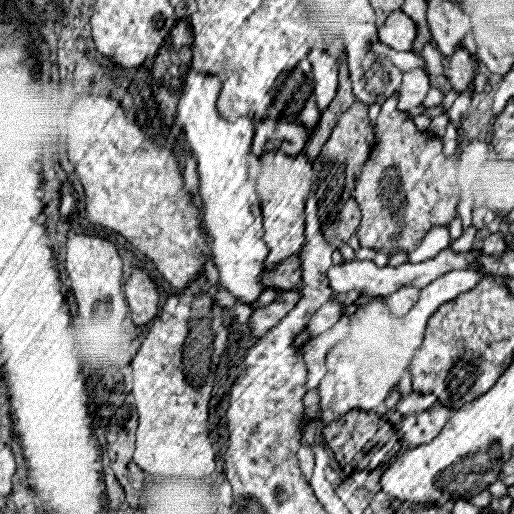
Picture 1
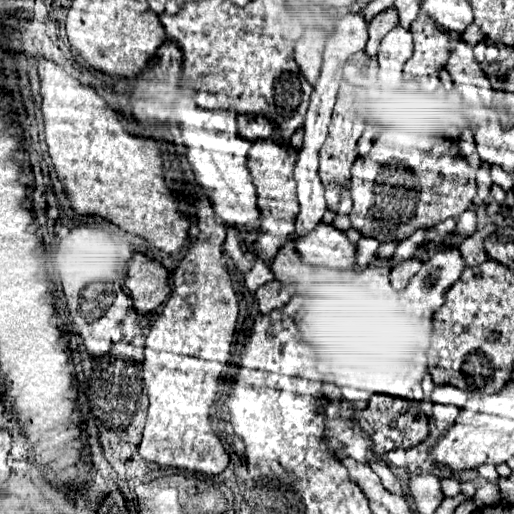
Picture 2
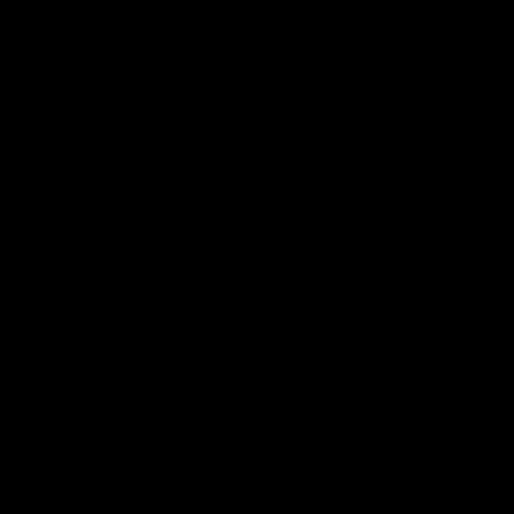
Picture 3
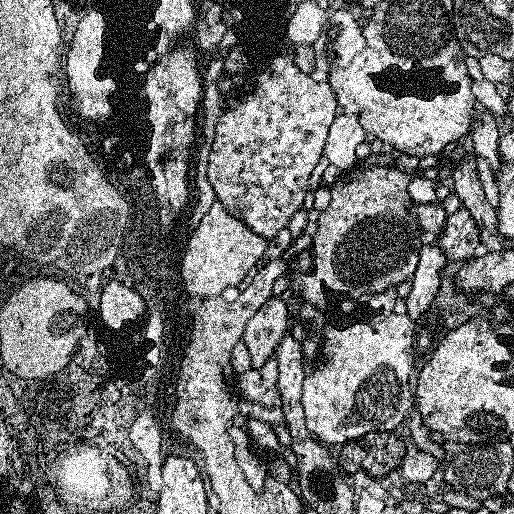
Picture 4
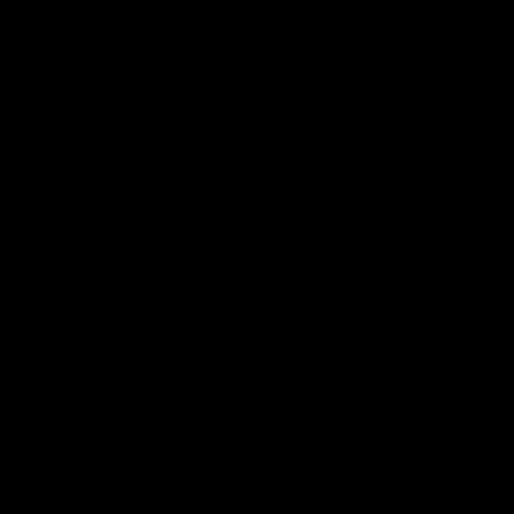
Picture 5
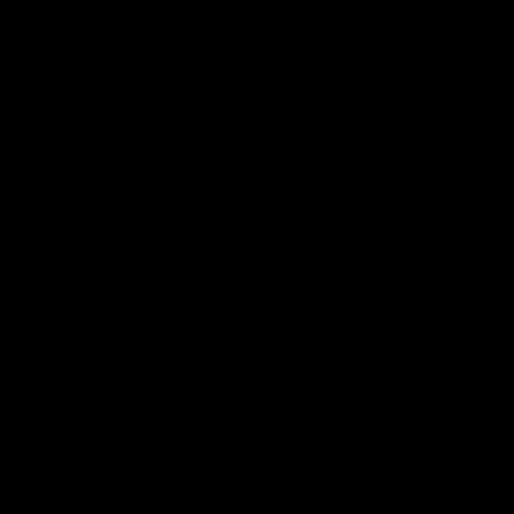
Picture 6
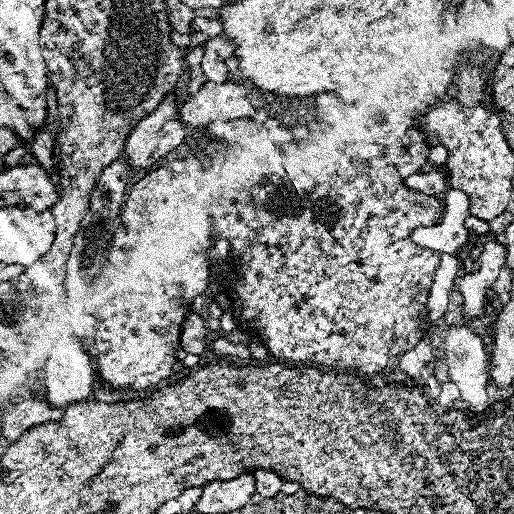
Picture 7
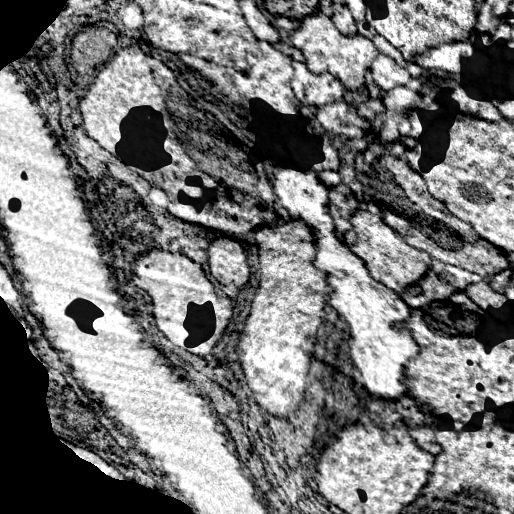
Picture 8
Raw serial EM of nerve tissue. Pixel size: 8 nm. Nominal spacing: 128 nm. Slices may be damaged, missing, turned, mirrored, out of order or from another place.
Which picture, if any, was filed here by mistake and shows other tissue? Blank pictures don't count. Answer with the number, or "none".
7

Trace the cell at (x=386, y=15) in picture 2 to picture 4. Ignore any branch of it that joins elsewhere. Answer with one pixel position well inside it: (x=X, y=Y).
(x=346, y=134)

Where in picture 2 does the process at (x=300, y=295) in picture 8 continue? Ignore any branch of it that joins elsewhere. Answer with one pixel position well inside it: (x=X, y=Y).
(x=105, y=172)

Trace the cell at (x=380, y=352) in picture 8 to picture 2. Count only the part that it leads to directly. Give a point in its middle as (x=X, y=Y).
(x=211, y=139)

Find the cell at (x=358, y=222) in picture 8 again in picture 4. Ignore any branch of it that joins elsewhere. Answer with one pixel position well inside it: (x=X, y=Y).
(x=220, y=254)

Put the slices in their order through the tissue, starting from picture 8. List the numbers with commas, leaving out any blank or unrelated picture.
8, 1, 2, 4

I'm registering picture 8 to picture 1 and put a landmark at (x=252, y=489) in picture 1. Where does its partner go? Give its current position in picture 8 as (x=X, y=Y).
(x=157, y=9)

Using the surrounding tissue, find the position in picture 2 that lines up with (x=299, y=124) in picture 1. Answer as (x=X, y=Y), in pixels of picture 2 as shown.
(x=294, y=106)

